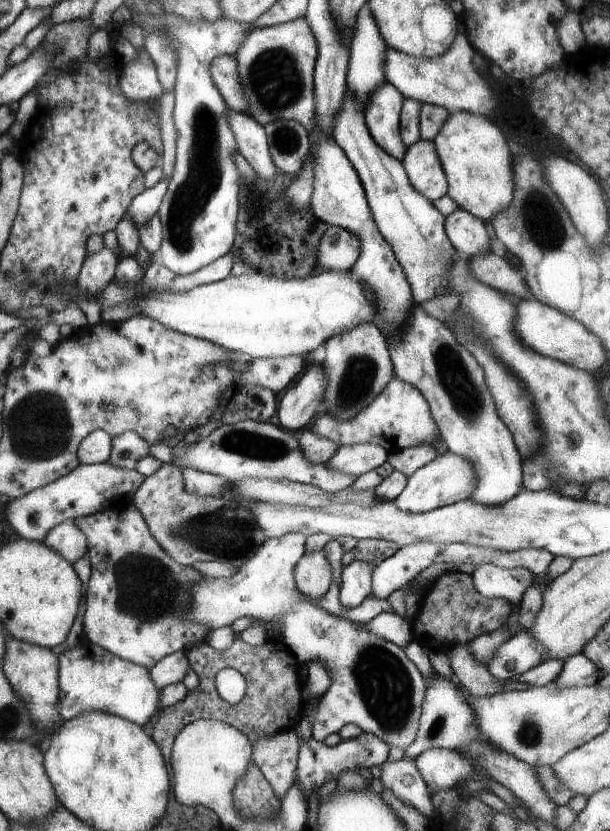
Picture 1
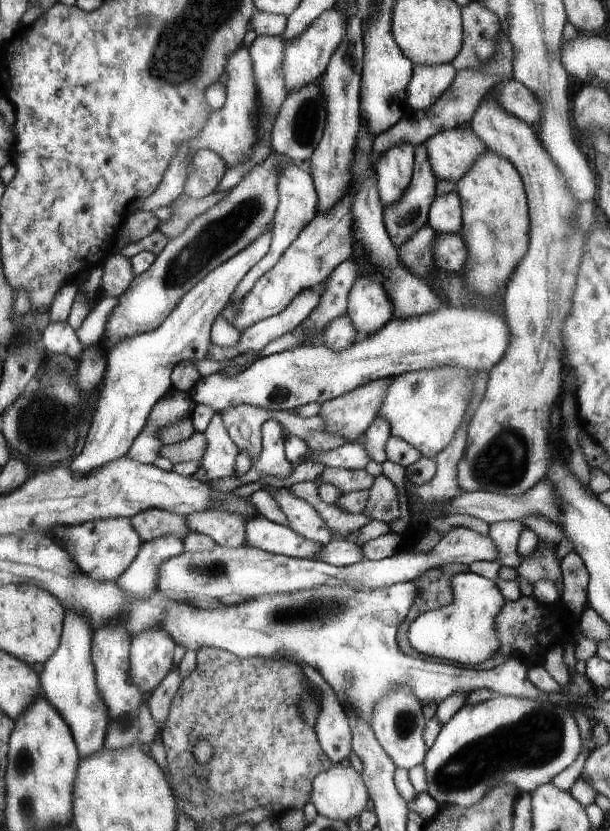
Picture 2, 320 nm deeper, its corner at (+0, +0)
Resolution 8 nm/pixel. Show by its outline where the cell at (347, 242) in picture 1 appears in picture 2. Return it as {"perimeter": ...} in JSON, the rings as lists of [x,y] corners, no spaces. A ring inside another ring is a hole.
{"perimeter":[[[423,143],[415,147],[414,161],[412,164],[412,175],[409,184],[400,195],[398,201],[390,207],[386,207],[383,212],[383,222],[386,233],[396,248],[401,247],[402,243],[411,236],[418,228],[427,224],[427,213],[429,205],[436,195],[436,178],[431,172],[426,157],[426,148]]]}

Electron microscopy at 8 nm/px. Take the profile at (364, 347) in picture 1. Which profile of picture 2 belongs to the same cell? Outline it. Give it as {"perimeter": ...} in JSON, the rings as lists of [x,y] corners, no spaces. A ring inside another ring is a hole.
{"perimeter":[[[374,274],[359,275],[350,286],[345,314],[357,332],[373,334],[391,319],[392,306]]]}

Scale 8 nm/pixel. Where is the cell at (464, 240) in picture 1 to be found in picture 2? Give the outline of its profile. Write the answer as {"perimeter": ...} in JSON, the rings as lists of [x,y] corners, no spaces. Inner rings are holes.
{"perimeter":[[[455,191],[435,195],[429,205],[427,224],[436,233],[458,233],[461,228],[461,209]]]}

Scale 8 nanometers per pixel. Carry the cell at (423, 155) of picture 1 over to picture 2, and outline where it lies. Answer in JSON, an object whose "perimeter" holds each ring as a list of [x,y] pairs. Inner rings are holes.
{"perimeter":[[[470,127],[436,132],[425,139],[427,162],[436,180],[456,182],[487,148]]]}

